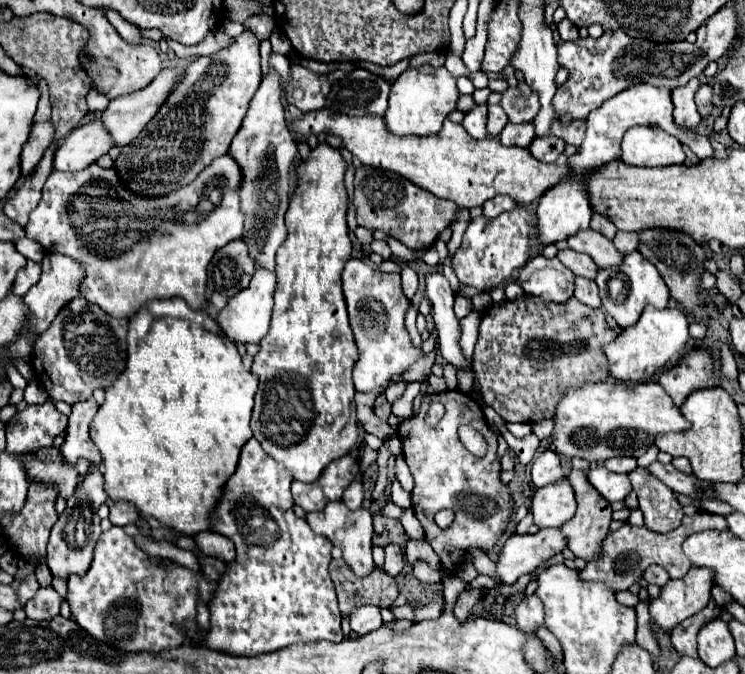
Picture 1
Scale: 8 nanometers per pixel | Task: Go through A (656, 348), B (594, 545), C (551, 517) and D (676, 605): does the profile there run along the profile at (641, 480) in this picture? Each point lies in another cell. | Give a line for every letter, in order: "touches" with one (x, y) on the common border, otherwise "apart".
A: apart
B: apart
C: apart
D: apart

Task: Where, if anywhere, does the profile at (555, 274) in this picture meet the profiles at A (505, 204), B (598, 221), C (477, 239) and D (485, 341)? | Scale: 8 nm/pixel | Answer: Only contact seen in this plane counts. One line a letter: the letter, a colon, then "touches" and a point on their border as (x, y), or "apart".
A: apart
B: apart
C: touches (518, 269)
D: touches (547, 301)

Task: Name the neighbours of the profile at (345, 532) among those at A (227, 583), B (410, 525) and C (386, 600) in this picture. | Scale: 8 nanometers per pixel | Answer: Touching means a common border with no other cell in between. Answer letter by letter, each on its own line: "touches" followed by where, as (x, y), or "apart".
A: touches (318, 533)
B: apart
C: touches (355, 572)

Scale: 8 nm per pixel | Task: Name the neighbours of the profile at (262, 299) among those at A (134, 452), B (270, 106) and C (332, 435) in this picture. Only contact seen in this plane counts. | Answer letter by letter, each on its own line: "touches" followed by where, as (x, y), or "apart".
A: touches (224, 332)
B: touches (266, 267)
C: touches (272, 307)

